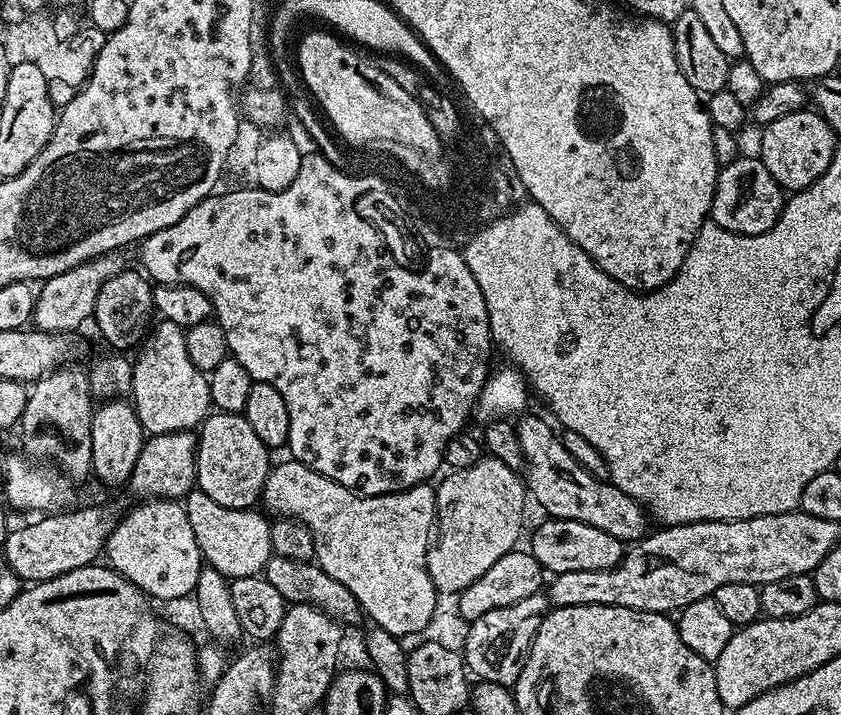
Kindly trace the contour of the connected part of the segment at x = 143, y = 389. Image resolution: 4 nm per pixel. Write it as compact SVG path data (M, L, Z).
M160 320L145 335L135 353L130 403L148 436L199 429L210 415L212 399L208 378L198 370L198 366L194 366L194 362L190 362L184 333L185 329L174 322Z

